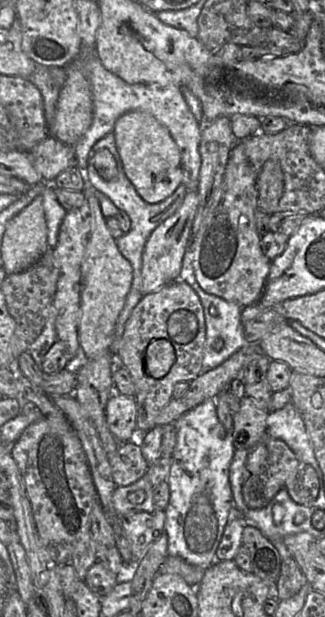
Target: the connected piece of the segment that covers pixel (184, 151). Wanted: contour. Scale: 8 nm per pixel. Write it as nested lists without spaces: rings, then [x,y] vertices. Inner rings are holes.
[[[94,50],[92,52],[81,52],[81,55],[82,62],[78,66],[90,83],[93,100],[93,120],[89,129],[73,147],[75,153],[74,167],[84,173],[93,146],[107,134],[113,132],[115,122],[120,116],[130,111],[139,111],[153,116],[168,129],[180,150],[183,172],[182,184],[186,186],[188,191],[197,191],[201,167],[199,152],[201,124],[196,120],[187,105],[182,88],[176,85],[129,84],[108,71]]]

